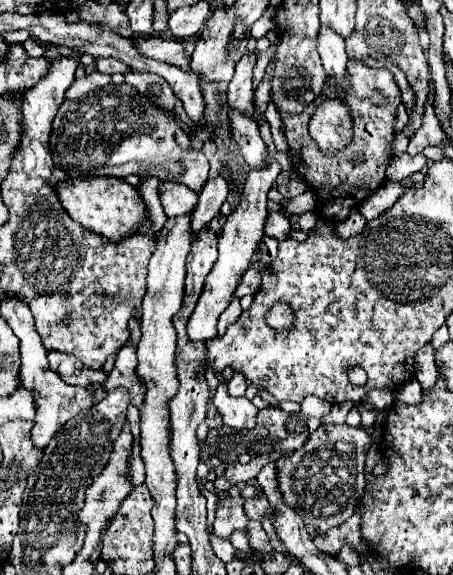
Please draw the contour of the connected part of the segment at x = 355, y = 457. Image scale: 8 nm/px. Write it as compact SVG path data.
M321 424L293 456L275 462L281 500L303 518L311 538L341 526L355 512L355 506L365 492L363 470L369 446L371 436L363 428Z

